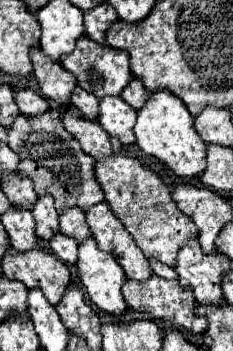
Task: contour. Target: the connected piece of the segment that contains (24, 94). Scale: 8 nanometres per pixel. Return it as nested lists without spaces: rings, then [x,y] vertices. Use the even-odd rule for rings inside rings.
[[[34,90],[16,92],[16,104],[20,108],[20,114],[24,114],[24,116],[40,116],[48,110],[46,100],[42,96],[38,96]]]

